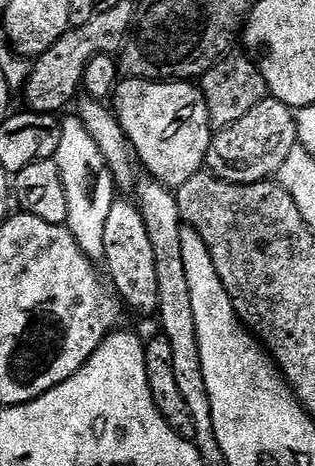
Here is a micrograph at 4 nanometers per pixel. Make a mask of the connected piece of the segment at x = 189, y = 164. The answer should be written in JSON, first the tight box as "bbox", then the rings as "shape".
{"bbox":[111,77,215,188],"shape":[[[122,77],[111,102],[136,161],[148,177],[176,188],[187,184],[191,176],[202,173],[215,131],[209,123],[200,85],[189,80],[152,82],[146,78]]]}

